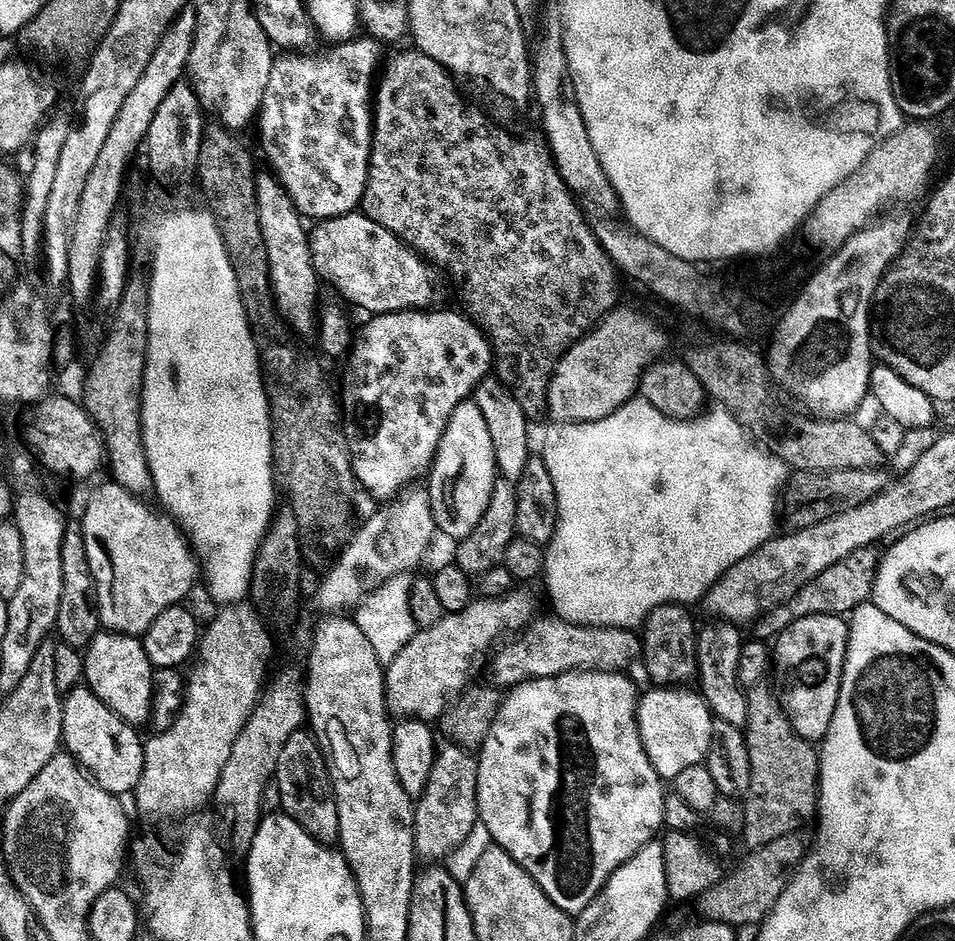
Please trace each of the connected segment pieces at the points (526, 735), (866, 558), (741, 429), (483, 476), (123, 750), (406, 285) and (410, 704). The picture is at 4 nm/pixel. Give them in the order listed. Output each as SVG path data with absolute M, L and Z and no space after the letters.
M577 670L561 676L528 680L517 684L503 697L500 714L490 734L484 739L484 747L479 751L478 763L478 798L480 803L480 820L488 827L495 843L505 848L520 865L523 866L539 885L541 890L563 912L579 914L585 912L600 892L608 885L608 879L628 860L634 858L648 844L657 839L656 831L664 824L664 788L665 781L656 772L644 742L640 737L640 721L638 719L638 691L630 677L624 676L620 670Z
M877 547L863 548L856 551L848 560L835 564L815 582L807 584L796 596L792 597L787 605L780 605L779 608L767 611L755 623L755 637L759 641L769 641L778 637L796 620L801 620L808 615L841 615L846 616L856 611L864 603L867 603L872 596L873 586L876 582L876 572L882 559Z
M633 398L626 406L622 406L614 414L610 414L606 418L602 418L598 422L590 422L589 424L570 424L565 423L563 426L551 433L548 448L542 453L546 466L549 468L550 477L557 492L557 506L559 508L559 520L557 522L556 537L550 544L550 555L546 560L546 581L548 580L548 592L552 595L552 604L556 607L555 615L561 620L566 620L570 624L581 624L587 628L611 628L613 630L628 630L624 628L639 629L641 625L647 621L648 617L656 612L662 606L667 604L683 604L685 606L695 605L695 600L703 601L707 597L708 591L724 577L724 575L733 568L738 562L742 562L750 554L754 554L768 540L773 539L777 535L776 529L776 512L778 516L778 505L782 500L782 489L785 487L786 481L790 476L789 465L781 459L779 455L767 456L760 448L752 445L752 440L747 436L749 434L746 428L738 423L731 413L723 406L716 406L713 412L705 411L696 417L695 420L675 420L666 414L659 412L647 398Z
M465 402L454 410L450 426L436 451L436 460L430 469L432 488L430 496L438 502L437 527L441 533L453 536L456 542L466 539L486 518L498 481L494 438L482 410L475 402Z
M79 686L67 695L64 707L63 747L107 792L121 798L135 793L144 773L145 741L133 725L128 724L106 702L102 702L87 686Z
M357 210L349 216L319 221L315 227L310 239L317 273L325 281L333 280L358 307L370 314L383 314L424 310L431 305L428 303L436 296L437 273L433 265L386 226Z
M528 596L477 599L466 610L446 614L434 626L417 631L405 649L387 665L389 713L396 718L439 721L449 704L468 691L473 683L472 675L483 664L485 667L490 653L497 647L496 639L511 624L527 625L533 619L531 616L532 600Z

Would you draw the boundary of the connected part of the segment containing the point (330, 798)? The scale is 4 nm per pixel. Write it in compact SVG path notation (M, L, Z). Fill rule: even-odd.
M301 730L295 732L286 742L286 746L280 755L280 767L278 769L278 783L281 786L283 811L295 818L296 821L308 831L316 840L329 846L335 845L340 838L340 806L336 802L336 786L333 773L330 771L329 761L322 751L322 744L311 731Z

